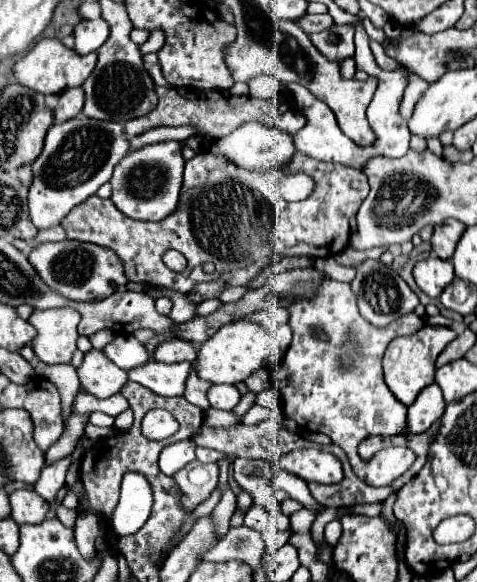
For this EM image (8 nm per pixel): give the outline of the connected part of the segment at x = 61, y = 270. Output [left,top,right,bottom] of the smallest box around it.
[28,239,128,301]

